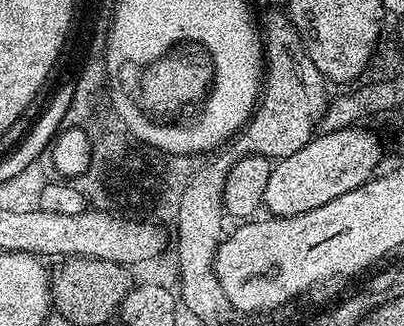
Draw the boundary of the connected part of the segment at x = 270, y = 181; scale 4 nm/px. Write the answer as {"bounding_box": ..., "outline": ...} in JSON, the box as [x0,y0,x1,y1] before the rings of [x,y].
{"bounding_box":[263,125,381,216],"outline":[[[361,125],[344,127],[326,135],[318,134],[310,143],[303,145],[299,153],[291,153],[291,157],[278,159],[273,163],[271,177],[267,177],[267,193],[263,204],[270,216],[298,215],[311,209],[319,209],[319,205],[327,205],[327,201],[335,201],[335,197],[343,197],[343,193],[351,193],[351,189],[359,189],[367,180],[374,178],[376,169],[381,163],[381,143]]]}

